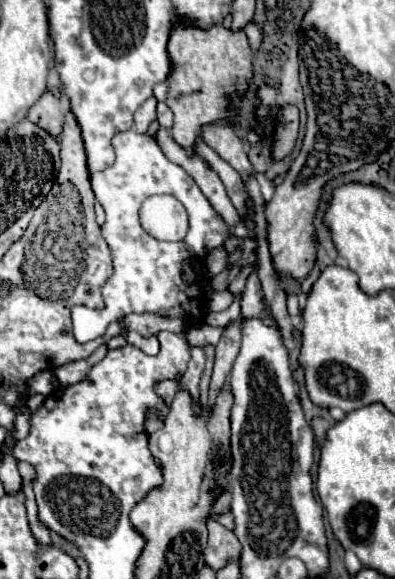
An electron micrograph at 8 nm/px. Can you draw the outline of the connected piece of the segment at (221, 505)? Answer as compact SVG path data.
M227 487L227 489L223 489L223 491L215 497L215 501L213 501L213 511L215 511L215 513L225 513L225 511L229 511L229 503L231 503L231 489Z

